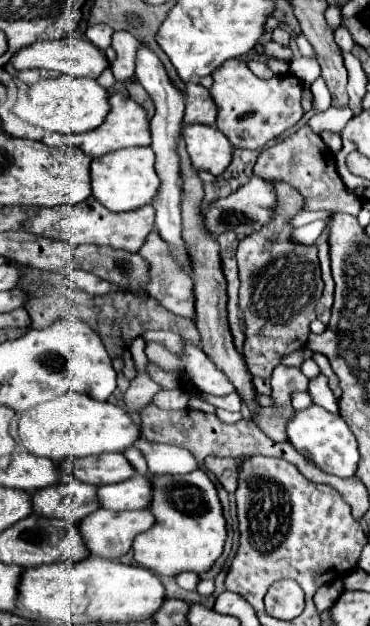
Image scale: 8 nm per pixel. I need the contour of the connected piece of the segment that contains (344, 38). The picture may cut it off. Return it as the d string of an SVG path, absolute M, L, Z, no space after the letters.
M337 27L335 29L335 43L343 49L343 51L351 51L353 49L353 37L351 37L351 33L349 33L349 29L347 27Z

